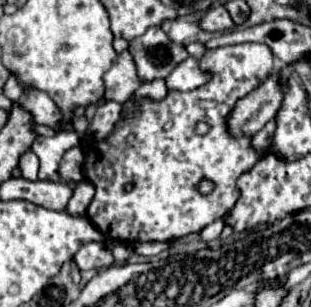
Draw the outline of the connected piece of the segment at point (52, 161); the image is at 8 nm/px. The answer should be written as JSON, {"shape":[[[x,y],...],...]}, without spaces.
{"shape":[[[60,131],[54,137],[42,137],[38,135],[36,141],[32,143],[32,153],[36,153],[36,157],[40,159],[40,171],[38,171],[38,179],[42,181],[62,181],[58,169],[60,169],[60,159],[62,153],[74,145],[80,143],[80,137],[76,131]]]}

